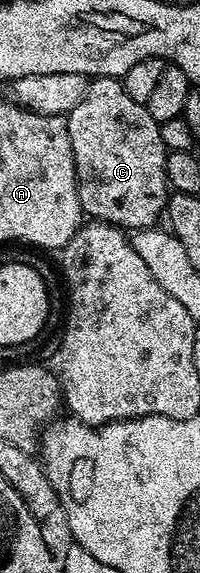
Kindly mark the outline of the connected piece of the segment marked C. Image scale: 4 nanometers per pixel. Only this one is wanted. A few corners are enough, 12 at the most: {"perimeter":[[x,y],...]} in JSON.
{"perimeter":[[114,77],[65,116],[91,220],[153,228],[160,125]]}

